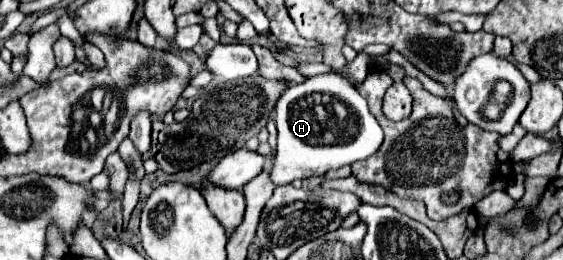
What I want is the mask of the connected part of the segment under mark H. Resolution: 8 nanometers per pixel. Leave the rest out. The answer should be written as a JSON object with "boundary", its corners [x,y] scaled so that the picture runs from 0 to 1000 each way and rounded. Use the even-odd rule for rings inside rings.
{"boundary":[[[593,277],[544,300],[536,323],[519,323],[490,400],[487,469],[494,492],[494,569],[480,685],[490,715],[565,685],[583,654],[650,615],[668,592],[682,531],[671,462],[661,454],[639,354]]]}

